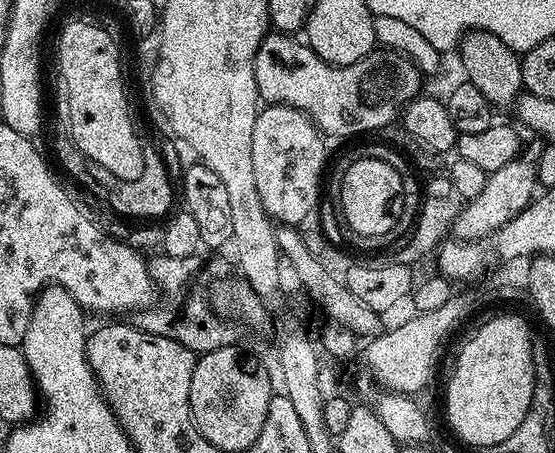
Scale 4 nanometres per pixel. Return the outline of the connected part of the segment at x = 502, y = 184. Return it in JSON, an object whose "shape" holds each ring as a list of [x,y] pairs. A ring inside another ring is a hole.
{"shape":[[[527,147],[508,166],[500,166],[500,170],[489,173],[484,182],[484,190],[476,194],[476,198],[465,201],[453,224],[453,235],[460,240],[482,242],[493,237],[512,218],[516,218],[535,199],[538,184],[538,153],[537,147]]]}

